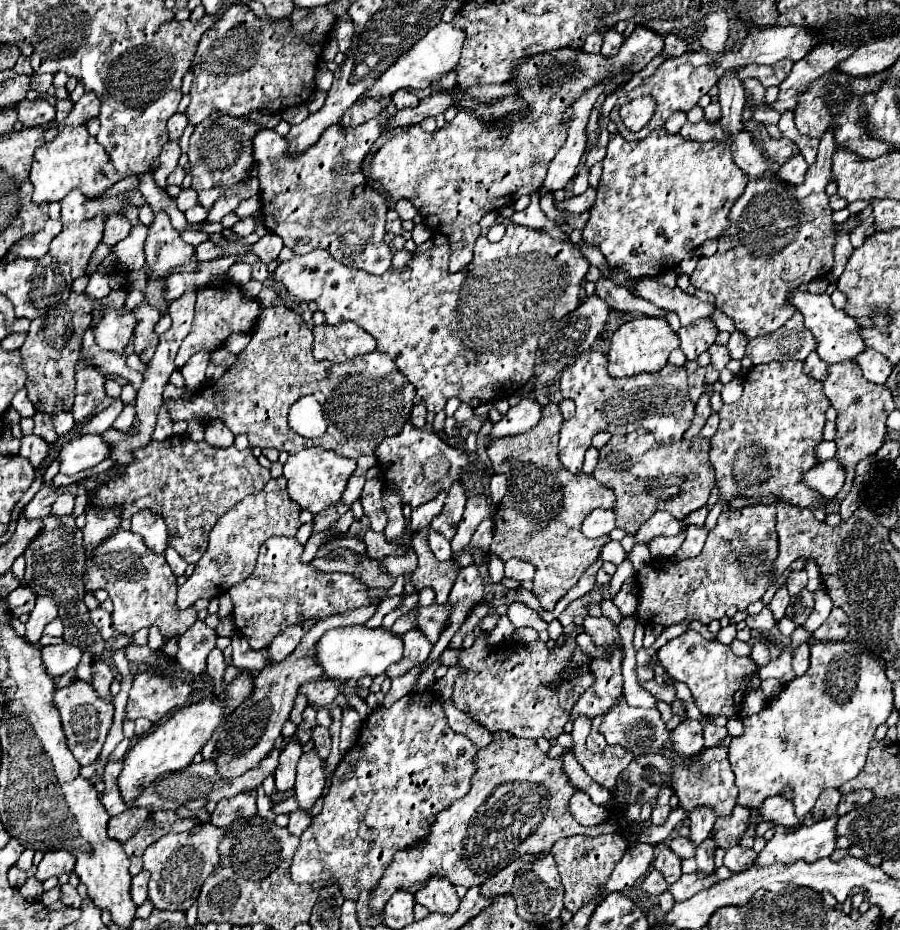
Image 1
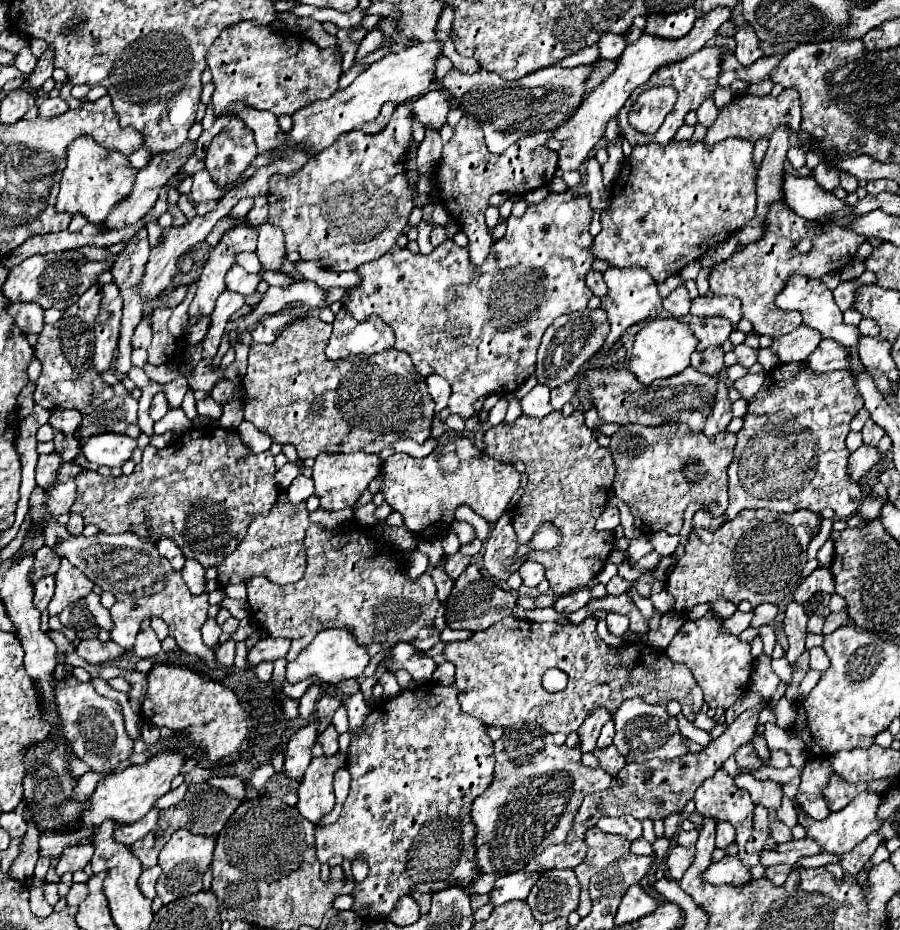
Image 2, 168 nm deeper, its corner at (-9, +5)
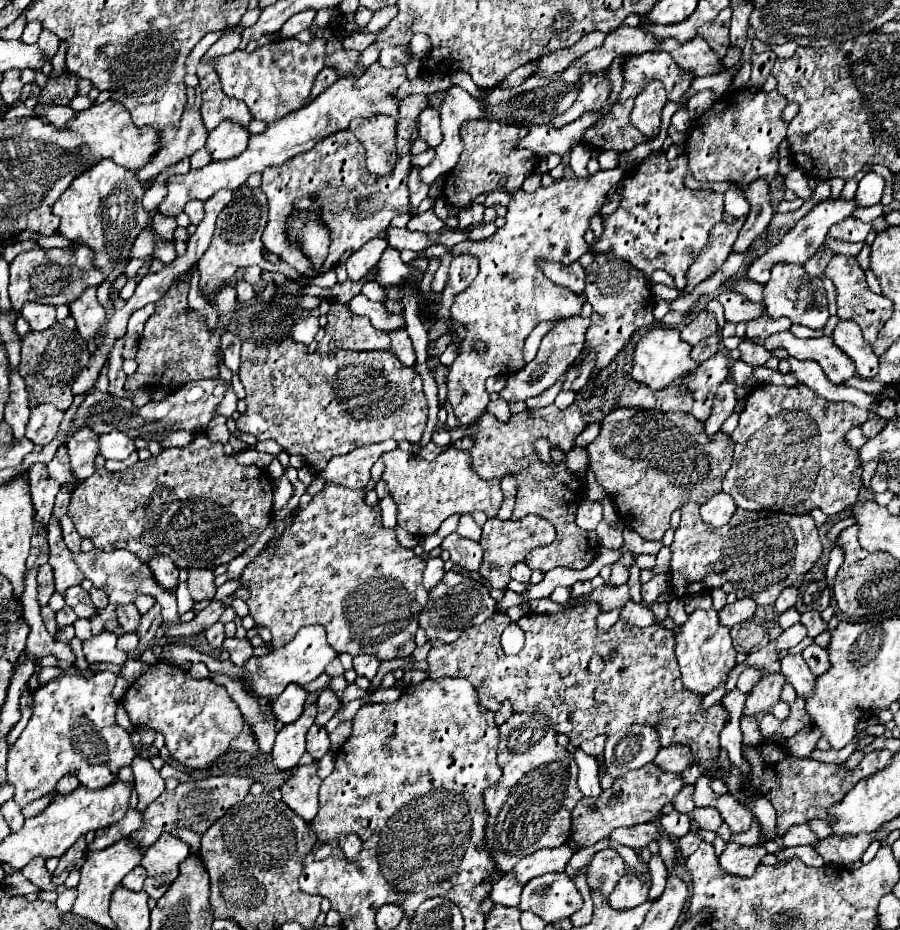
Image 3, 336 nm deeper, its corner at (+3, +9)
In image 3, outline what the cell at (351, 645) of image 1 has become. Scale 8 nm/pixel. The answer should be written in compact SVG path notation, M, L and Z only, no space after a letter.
M305 626L297 632L297 636L285 644L283 648L271 650L265 656L251 656L245 664L243 664L243 680L249 682L251 692L255 696L267 696L267 698L275 698L279 696L289 684L299 684L305 686L311 680L315 680L319 674L325 672L325 666L329 662L333 662L337 658L337 652L327 644L325 640L325 628L323 626Z

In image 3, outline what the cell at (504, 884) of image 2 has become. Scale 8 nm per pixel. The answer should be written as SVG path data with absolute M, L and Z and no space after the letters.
M565 844L559 848L541 848L535 854L525 856L525 860L515 866L517 880L527 884L535 876L543 876L549 872L565 872L571 856L573 852Z

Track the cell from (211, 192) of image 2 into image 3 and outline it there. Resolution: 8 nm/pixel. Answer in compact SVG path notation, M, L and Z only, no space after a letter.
M379 62L367 68L361 78L339 78L329 90L321 92L311 104L299 108L297 112L291 112L289 116L283 116L281 120L275 120L273 124L267 124L267 130L263 134L251 136L249 146L241 156L235 156L233 160L223 160L223 162L211 162L205 168L191 170L189 174L183 176L169 176L165 180L167 184L167 196L159 204L159 214L163 216L179 216L189 200L207 200L211 198L217 190L227 188L227 190L237 190L241 188L247 178L253 172L263 172L269 166L279 166L287 162L289 158L311 150L319 140L331 136L333 132L345 130L353 118L365 118L373 114L389 114L397 118L397 102L391 98L391 94L407 80L405 66L397 68L383 68Z

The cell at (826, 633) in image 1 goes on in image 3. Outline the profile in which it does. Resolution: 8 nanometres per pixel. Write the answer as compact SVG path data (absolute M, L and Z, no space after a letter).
M809 610L809 612L801 614L801 620L799 620L799 622L807 628L807 636L809 636L809 638L815 638L815 636L819 636L823 630L827 630L827 626L825 626L823 620L821 620L821 614L815 612L815 610Z

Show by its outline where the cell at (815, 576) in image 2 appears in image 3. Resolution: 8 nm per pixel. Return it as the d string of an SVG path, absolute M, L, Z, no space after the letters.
M793 586L793 588L785 588L785 592L781 592L781 596L779 596L777 602L775 602L775 610L777 610L779 614L783 614L785 610L793 608L795 602L797 602L797 588L795 588L795 586Z

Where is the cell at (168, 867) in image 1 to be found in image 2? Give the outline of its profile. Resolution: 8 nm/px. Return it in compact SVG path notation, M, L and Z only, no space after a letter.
M185 828L177 830L171 836L171 840L159 852L159 866L163 868L163 874L157 880L157 896L163 900L163 904L169 904L187 894L201 892L201 878L207 872L207 868L211 866L215 840L217 840L215 834L213 836L197 836Z

